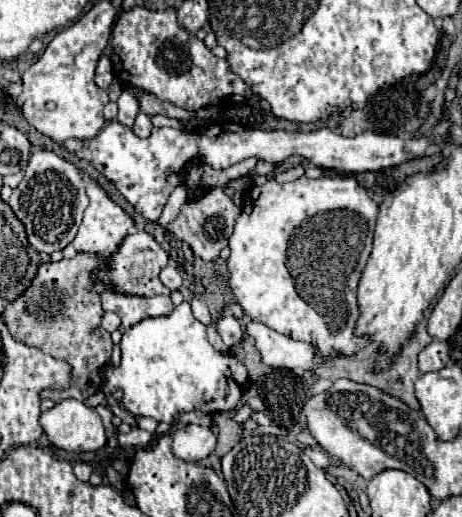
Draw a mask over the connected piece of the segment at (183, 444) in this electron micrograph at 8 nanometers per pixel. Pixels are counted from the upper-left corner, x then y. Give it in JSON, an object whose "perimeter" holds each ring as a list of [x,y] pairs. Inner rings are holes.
{"perimeter":[[[188,424],[172,434],[172,452],[184,462],[204,460],[216,446],[216,436],[210,428]]]}

